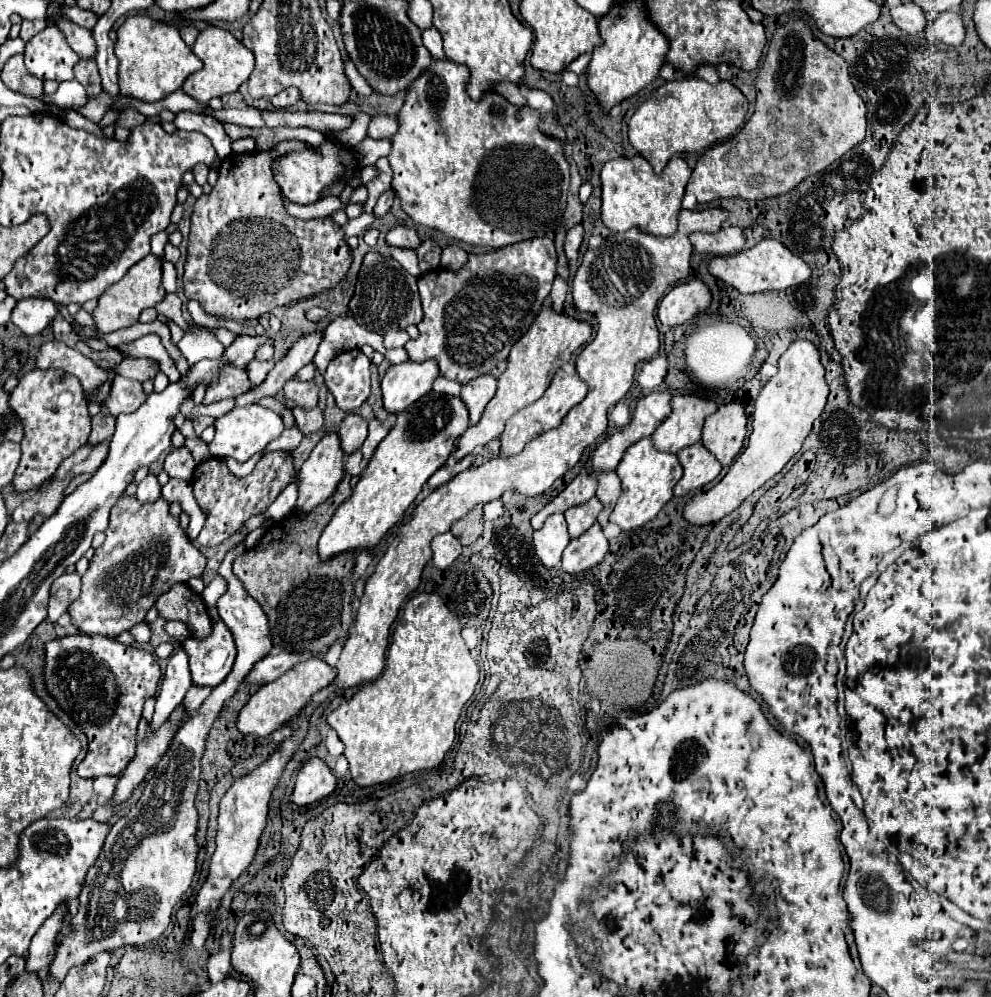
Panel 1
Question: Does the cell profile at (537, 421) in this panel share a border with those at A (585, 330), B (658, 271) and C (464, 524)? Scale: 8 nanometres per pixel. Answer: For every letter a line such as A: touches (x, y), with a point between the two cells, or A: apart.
A: touches (529, 404)
B: touches (553, 428)
C: apart

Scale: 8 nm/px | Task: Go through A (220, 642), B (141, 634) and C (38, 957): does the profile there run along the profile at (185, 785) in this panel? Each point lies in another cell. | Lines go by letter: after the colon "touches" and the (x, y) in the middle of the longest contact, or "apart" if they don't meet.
A: touches (235, 651)
B: apart
C: touches (54, 956)

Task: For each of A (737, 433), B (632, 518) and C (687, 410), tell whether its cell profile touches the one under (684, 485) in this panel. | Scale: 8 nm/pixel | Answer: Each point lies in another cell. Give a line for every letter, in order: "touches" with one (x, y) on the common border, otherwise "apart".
A: touches (711, 453)
B: touches (681, 476)
C: touches (688, 446)

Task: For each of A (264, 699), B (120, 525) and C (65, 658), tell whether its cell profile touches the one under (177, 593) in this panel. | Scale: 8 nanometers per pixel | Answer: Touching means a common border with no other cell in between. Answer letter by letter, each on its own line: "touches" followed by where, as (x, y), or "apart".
A: apart
B: touches (168, 589)
C: apart

